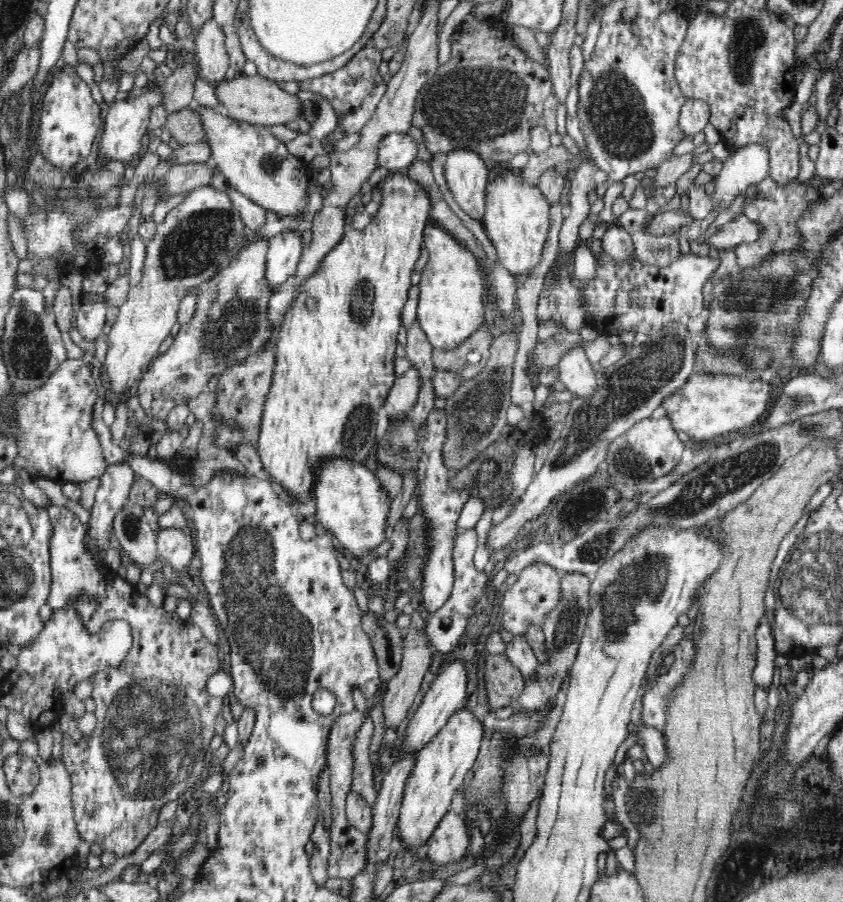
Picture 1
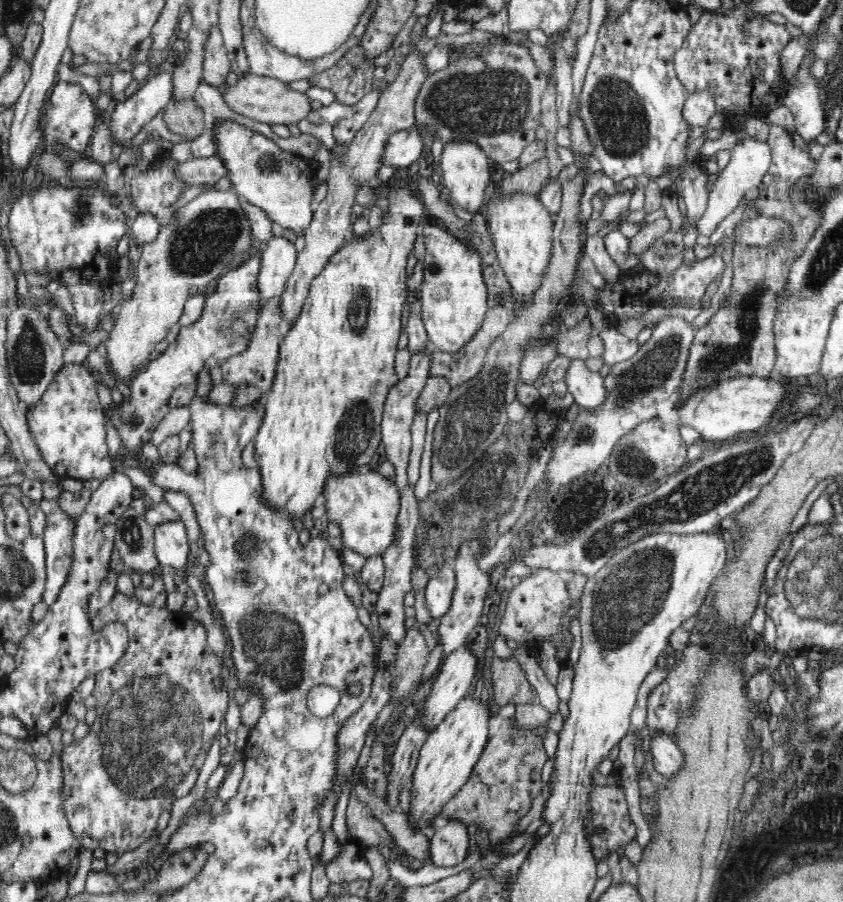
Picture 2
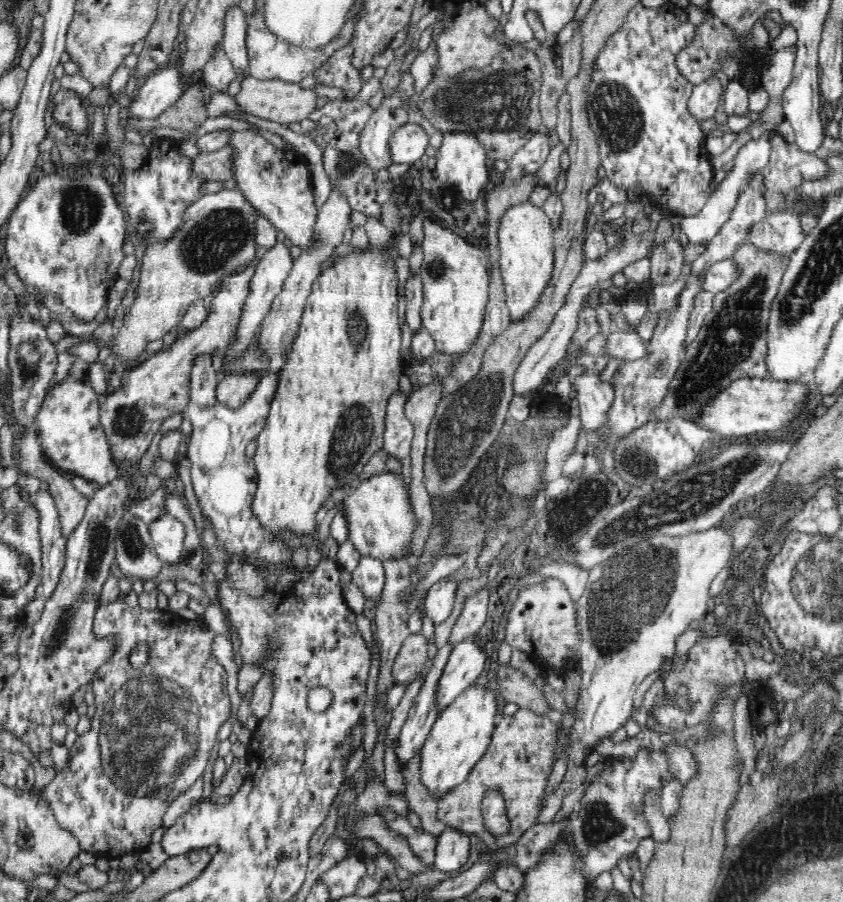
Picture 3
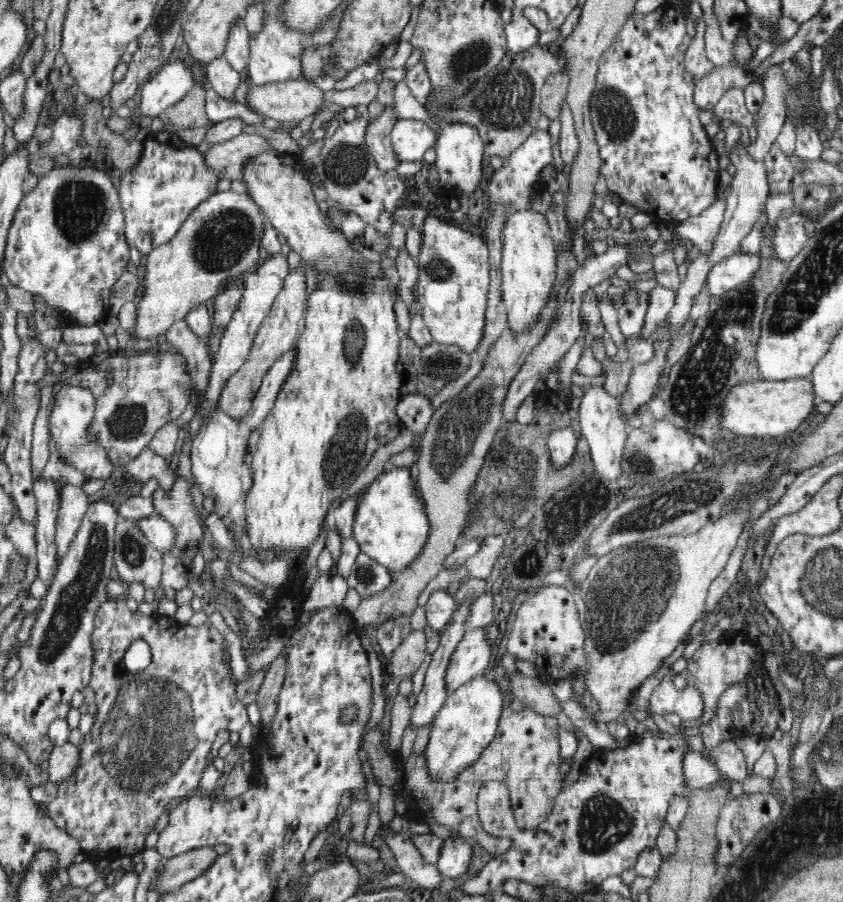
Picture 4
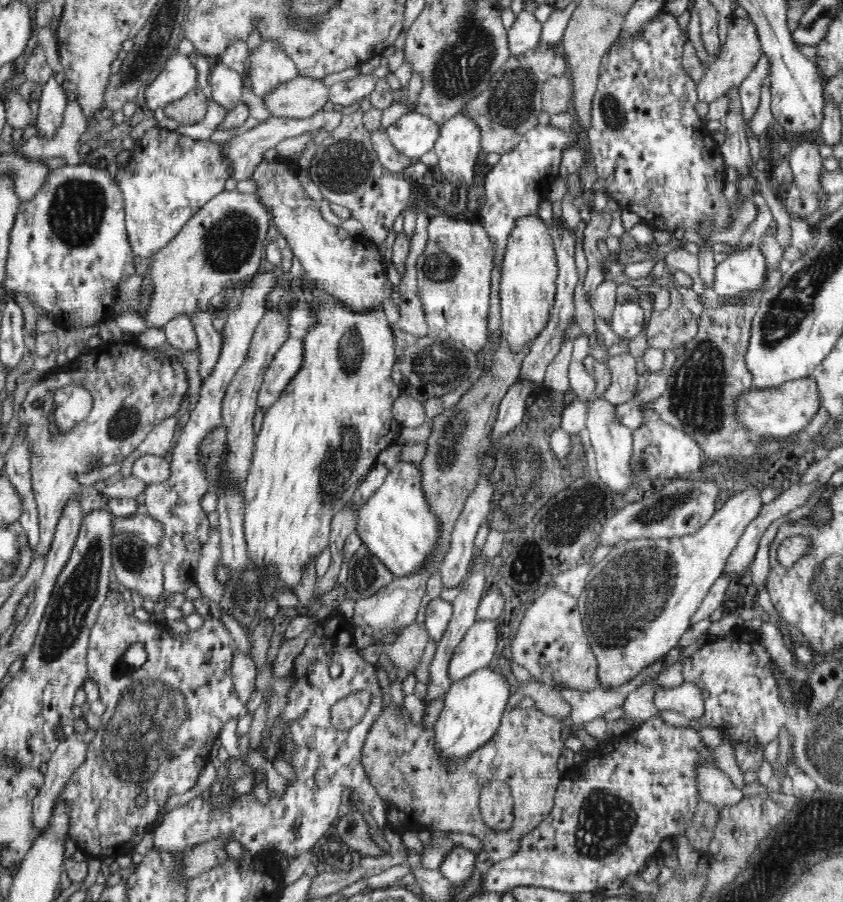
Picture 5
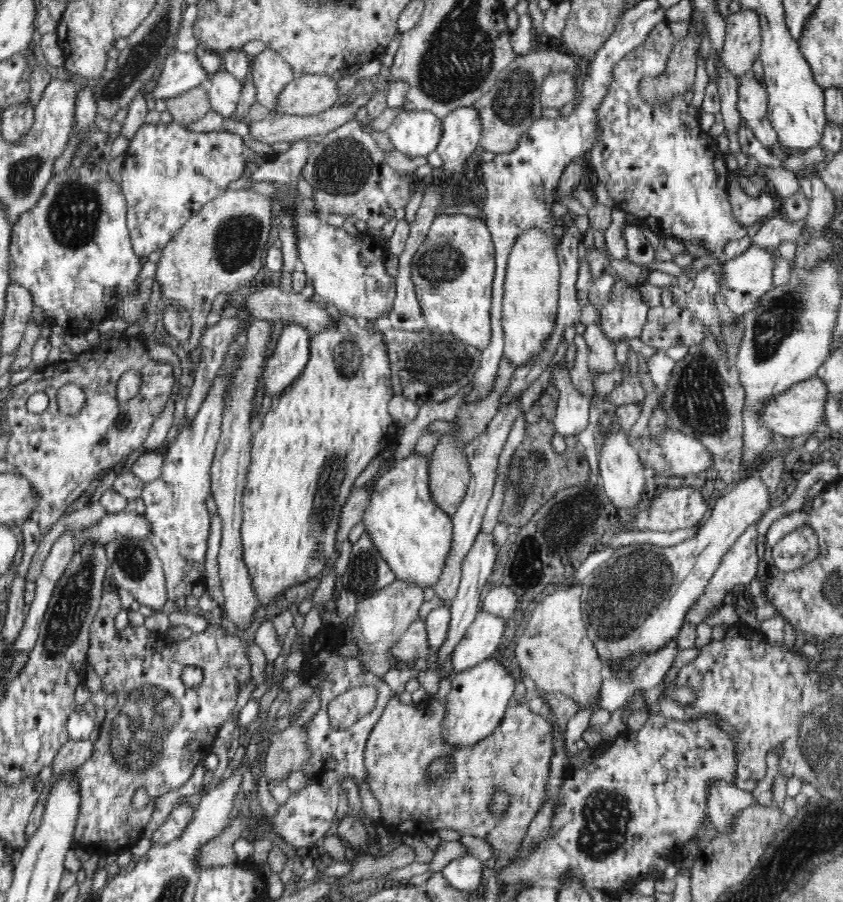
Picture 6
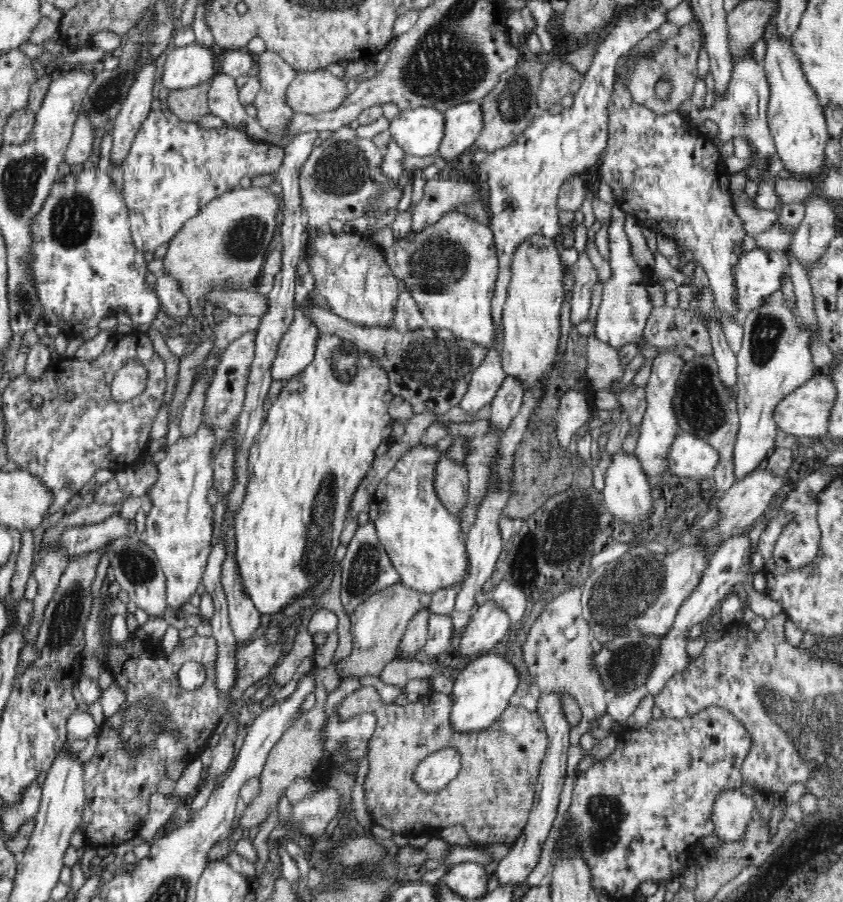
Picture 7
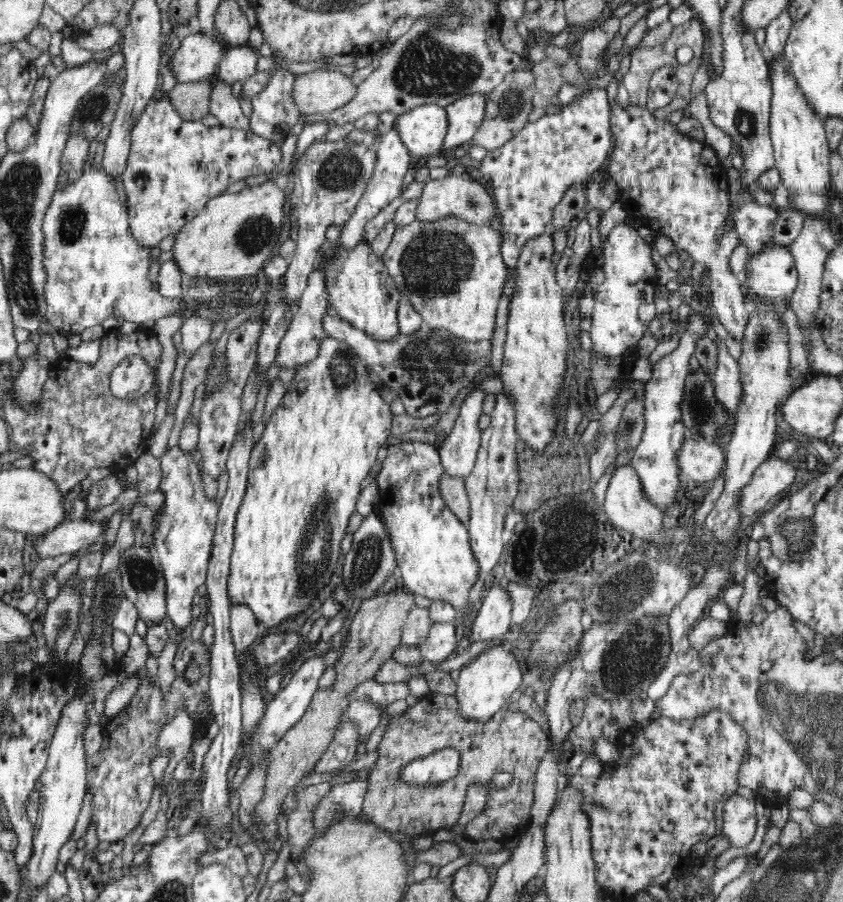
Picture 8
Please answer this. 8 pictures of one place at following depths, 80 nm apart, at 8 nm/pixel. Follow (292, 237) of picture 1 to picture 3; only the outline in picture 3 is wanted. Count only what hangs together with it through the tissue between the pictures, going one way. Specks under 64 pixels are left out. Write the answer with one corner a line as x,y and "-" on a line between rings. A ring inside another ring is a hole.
278,242
274,248
267,251
264,257
259,260
258,266
256,266
256,272
254,272
252,278
250,278
250,292
246,297
242,314
235,330
233,344
229,346
223,362
225,360
234,360
238,354
242,354
242,352
252,344
254,332
261,327
262,321
266,318
268,312
270,312
273,300
281,293
284,281
288,278
291,268
293,267
292,256
290,256
290,251
284,246
283,242

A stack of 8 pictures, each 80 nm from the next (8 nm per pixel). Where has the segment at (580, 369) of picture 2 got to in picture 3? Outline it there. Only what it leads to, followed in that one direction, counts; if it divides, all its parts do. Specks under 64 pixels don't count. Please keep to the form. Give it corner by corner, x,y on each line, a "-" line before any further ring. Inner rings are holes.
584,374
574,378
574,386
578,390
581,426
585,430
602,428
614,402
614,389
608,382
600,382
596,374

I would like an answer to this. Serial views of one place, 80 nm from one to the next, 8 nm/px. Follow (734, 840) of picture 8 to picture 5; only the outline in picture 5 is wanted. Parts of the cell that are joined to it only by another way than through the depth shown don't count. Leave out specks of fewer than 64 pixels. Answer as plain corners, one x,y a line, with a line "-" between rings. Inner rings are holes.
702,762
696,766
696,787
700,797
717,807
718,815
724,807
738,804
744,794
730,781
730,777
714,763

